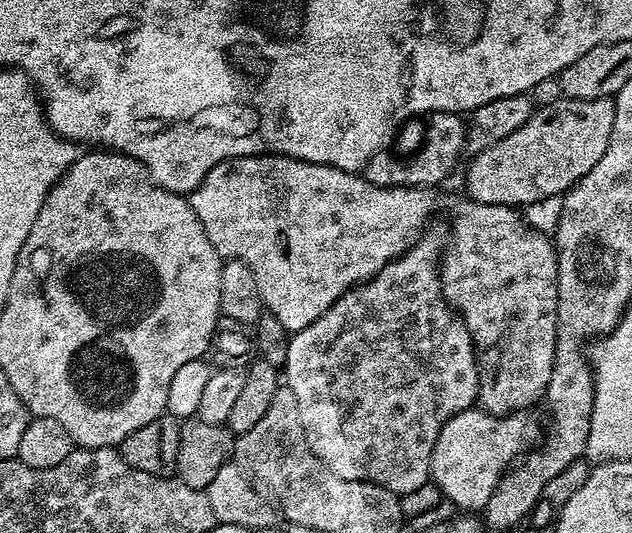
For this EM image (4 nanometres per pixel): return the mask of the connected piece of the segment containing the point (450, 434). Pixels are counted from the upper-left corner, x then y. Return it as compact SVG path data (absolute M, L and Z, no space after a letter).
M473 407L451 417L442 427L438 443L434 443L431 484L436 484L460 511L483 510L513 462L533 446L536 421L532 415L528 411L501 415Z

